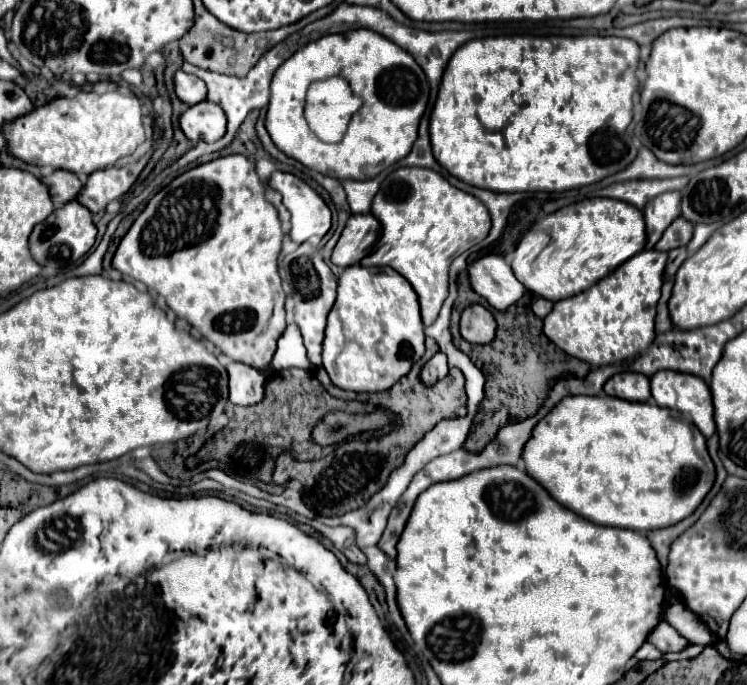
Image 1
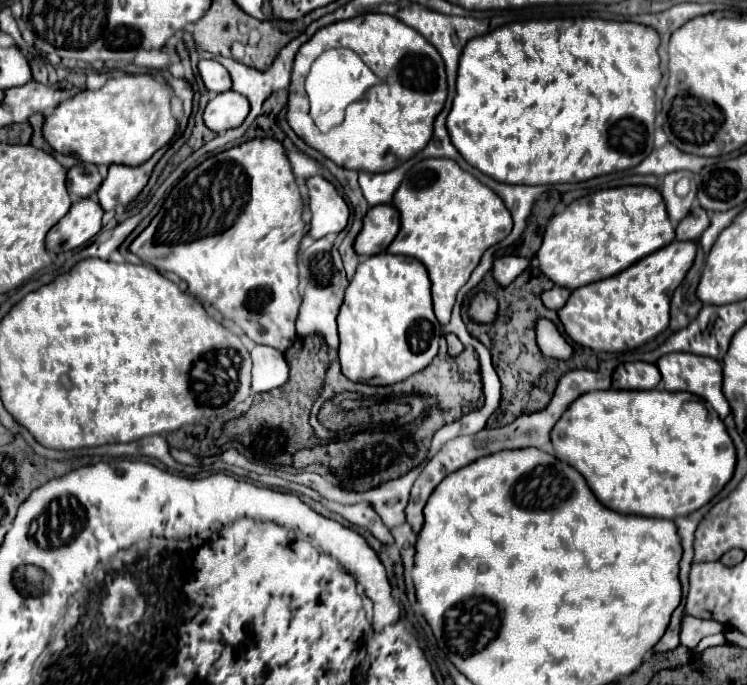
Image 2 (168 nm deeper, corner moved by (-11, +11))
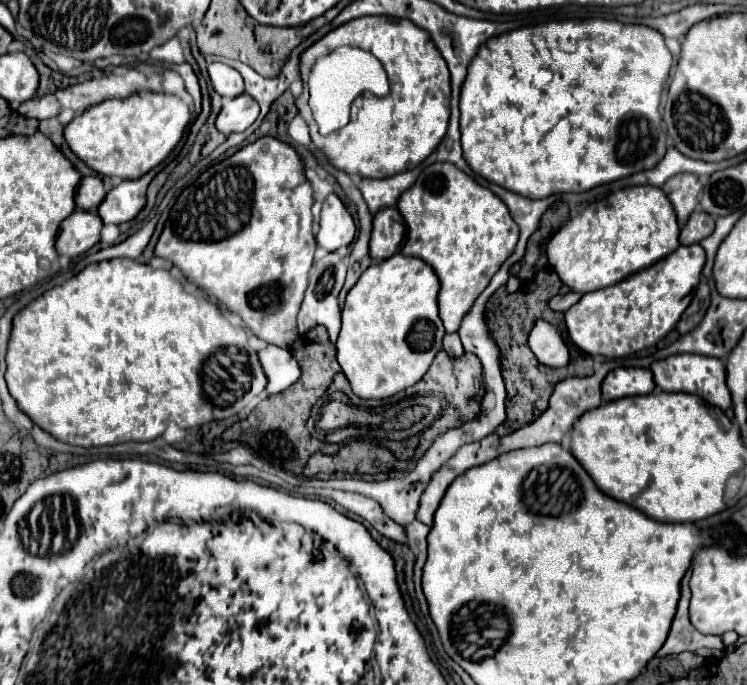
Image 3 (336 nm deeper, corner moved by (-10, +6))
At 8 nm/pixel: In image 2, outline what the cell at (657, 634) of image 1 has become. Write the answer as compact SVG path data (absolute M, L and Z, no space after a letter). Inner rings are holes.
M684 616L684 632L680 632L680 644L694 650L698 646L698 642L702 640L702 636L708 634L718 634L722 632L722 624L716 620L700 620L694 616Z

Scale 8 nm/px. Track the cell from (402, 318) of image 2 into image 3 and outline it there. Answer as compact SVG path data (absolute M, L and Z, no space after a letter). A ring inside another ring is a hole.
M401 253L373 263L363 271L359 281L351 287L345 297L341 313L341 333L337 343L337 361L341 371L349 379L353 393L361 399L385 399L411 385L415 385L429 369L435 353L441 349L441 339L445 335L443 323L437 313L437 291L439 279L433 269L419 261L417 257L405 257Z

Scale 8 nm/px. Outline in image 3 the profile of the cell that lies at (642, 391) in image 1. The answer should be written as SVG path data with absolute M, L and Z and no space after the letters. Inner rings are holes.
M615 369L603 381L603 401L647 395L653 389L655 381L649 369Z

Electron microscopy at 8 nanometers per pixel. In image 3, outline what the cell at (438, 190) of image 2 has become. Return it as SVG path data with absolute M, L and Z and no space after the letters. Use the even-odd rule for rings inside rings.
M433 163L425 167L415 185L399 197L397 209L407 223L407 241L401 253L419 257L433 267L441 281L437 297L439 317L445 331L455 333L475 297L511 255L519 239L519 227L497 195L475 183L451 163Z

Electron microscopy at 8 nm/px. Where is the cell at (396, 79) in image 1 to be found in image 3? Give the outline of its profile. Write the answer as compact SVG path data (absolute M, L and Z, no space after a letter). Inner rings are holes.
M377 15L343 23L341 27L329 31L325 37L321 37L317 43L313 43L309 49L301 53L299 73L303 83L307 83L309 69L317 57L343 45L373 53L381 61L389 77L389 95L376 97L364 93L357 97L351 105L351 121L343 129L335 131L335 135L327 137L319 135L307 105L307 89L303 89L303 95L297 99L299 115L307 121L315 147L325 153L333 167L349 175L385 179L417 167L425 157L429 157L435 151L447 129L447 101L451 95L451 87L447 63L435 49L433 41L431 45L429 41L431 37L423 29L415 27L411 21Z

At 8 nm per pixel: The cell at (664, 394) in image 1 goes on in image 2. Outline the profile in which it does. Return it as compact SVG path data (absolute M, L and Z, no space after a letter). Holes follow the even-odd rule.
M672 352L668 356L662 356L656 362L660 374L662 374L662 384L666 390L684 390L692 392L700 398L704 398L720 418L726 418L730 414L728 400L722 394L722 366L718 360L712 360L710 356L696 356L696 354L686 354L686 352Z

